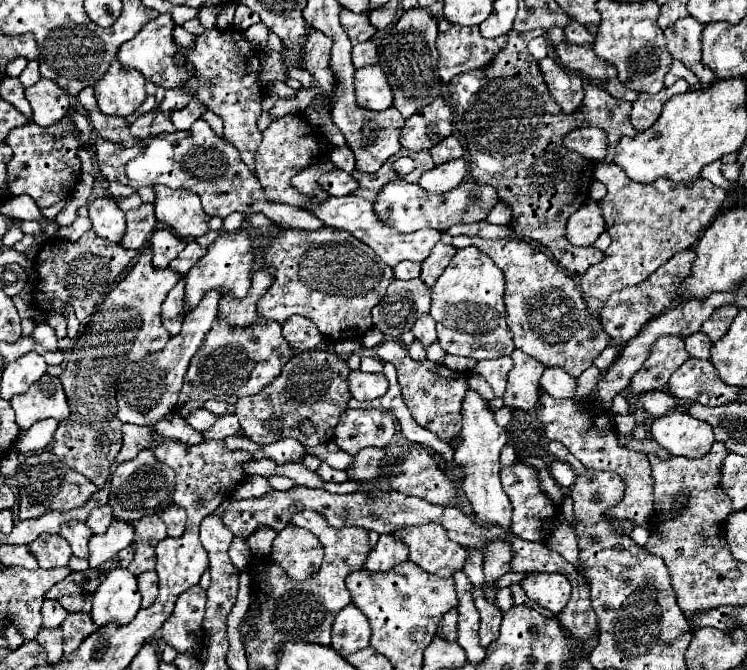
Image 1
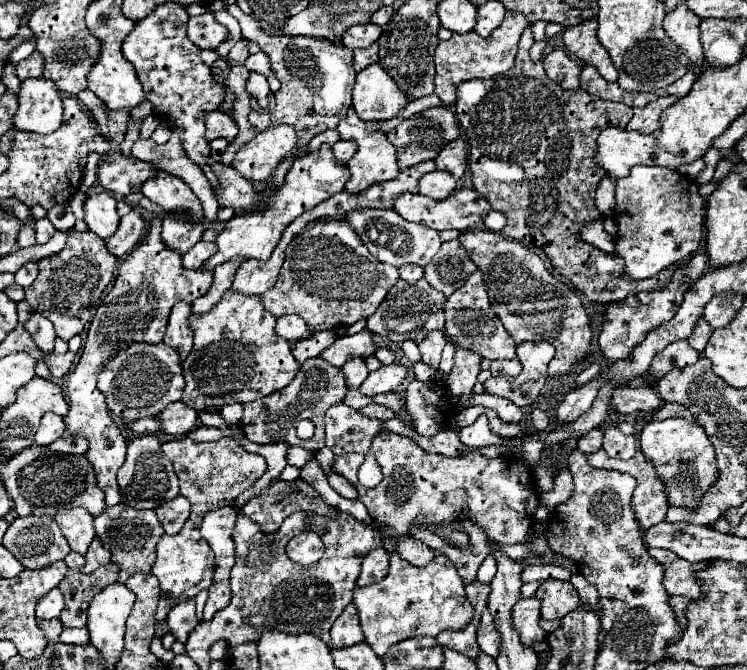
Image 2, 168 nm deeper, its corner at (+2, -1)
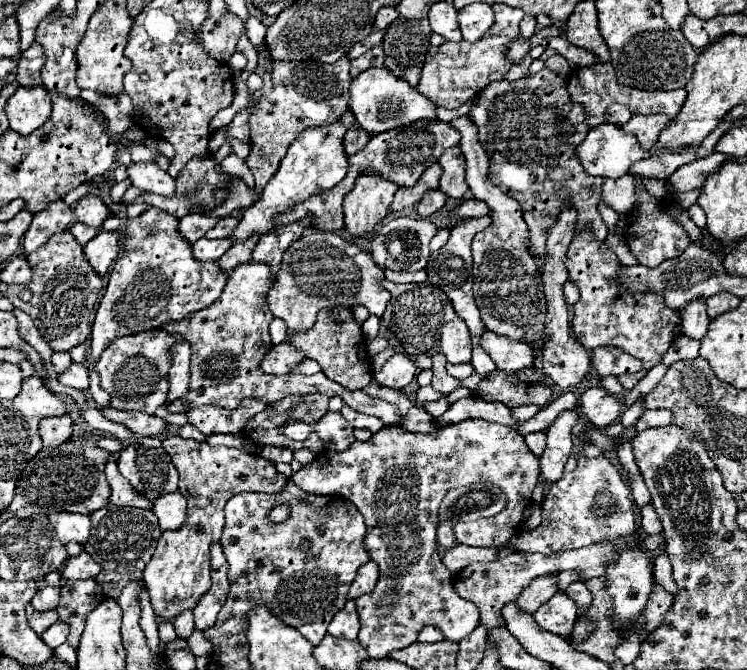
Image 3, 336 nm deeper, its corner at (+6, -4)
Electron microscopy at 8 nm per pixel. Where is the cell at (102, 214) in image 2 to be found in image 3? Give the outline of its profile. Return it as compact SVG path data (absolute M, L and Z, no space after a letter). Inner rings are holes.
M91 194L83 196L75 206L75 216L93 228L101 228L109 214L111 214L111 210L101 202L101 198L91 196Z

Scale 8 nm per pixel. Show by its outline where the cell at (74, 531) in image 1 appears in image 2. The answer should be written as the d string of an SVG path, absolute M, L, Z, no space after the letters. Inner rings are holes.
M77 507L77 509L69 509L69 511L59 511L55 515L55 521L61 527L65 539L69 541L69 547L75 553L85 555L91 539L95 537L93 517L85 509Z

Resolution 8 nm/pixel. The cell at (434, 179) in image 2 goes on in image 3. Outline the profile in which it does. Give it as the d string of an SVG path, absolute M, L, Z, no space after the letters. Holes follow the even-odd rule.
M429 190L429 194L425 194L425 198L423 198L413 210L415 210L419 216L427 218L427 216L439 212L439 210L443 208L445 200L447 200L447 196L441 194L441 190Z

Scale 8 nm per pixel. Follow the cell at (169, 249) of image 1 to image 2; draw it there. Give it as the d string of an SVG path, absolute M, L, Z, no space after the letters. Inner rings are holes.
M167 215L163 219L163 243L167 249L185 255L203 235L203 223L181 223L181 219Z

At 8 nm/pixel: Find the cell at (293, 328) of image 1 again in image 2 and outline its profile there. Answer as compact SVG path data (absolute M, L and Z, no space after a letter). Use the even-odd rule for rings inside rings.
M285 315L285 317L279 317L277 319L277 325L275 325L275 331L279 337L295 343L299 339L307 339L311 335L311 329L307 327L305 319L301 319L299 315Z

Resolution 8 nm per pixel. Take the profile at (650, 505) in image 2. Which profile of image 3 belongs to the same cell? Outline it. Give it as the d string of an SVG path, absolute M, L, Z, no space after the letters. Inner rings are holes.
M651 504L645 506L645 508L641 508L641 512L639 512L639 524L641 524L641 528L647 534L659 534L663 530L661 522L659 522L659 518L657 518L657 514L655 514L655 510L653 510Z

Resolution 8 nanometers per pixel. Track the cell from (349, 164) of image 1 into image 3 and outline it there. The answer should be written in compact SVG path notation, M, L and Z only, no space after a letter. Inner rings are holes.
M351 128L345 134L345 152L351 156L353 152L359 152L367 142L369 142L369 132L365 132L363 128Z

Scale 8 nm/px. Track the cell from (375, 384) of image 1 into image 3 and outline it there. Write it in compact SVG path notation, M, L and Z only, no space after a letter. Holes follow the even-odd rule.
M395 354L393 358L389 358L385 362L385 366L375 372L375 380L377 384L381 386L389 386L389 388L403 388L403 386L409 386L415 378L415 372L417 372L417 364L411 356L407 354Z

